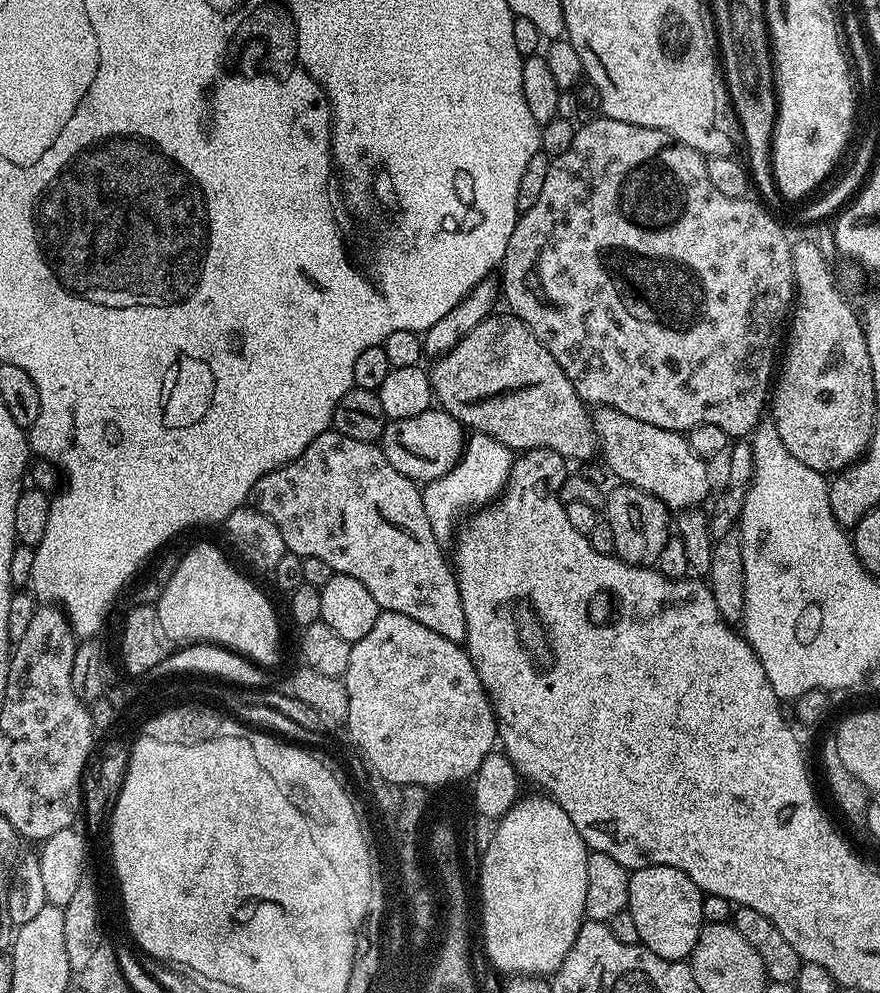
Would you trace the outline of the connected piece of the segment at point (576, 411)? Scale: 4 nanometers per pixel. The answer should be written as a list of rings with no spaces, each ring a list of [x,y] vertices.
[[[487,316],[466,338],[444,353],[430,368],[435,403],[454,417],[465,429],[492,436],[513,450],[549,448],[576,462],[588,462],[597,451],[596,432],[592,429],[589,405],[574,390],[570,378],[554,362],[554,354],[534,338],[517,316]]]

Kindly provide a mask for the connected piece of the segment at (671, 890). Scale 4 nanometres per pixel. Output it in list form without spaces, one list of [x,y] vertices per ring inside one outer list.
[[[651,864],[637,868],[629,875],[628,881],[630,890],[626,911],[634,914],[640,943],[658,954],[658,958],[687,961],[706,923],[702,914],[705,893],[685,872],[674,866]]]

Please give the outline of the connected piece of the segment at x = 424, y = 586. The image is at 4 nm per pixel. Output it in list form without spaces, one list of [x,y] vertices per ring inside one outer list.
[[[335,430],[323,432],[318,438],[314,438],[314,442],[310,442],[310,446],[306,446],[306,450],[298,459],[260,479],[256,484],[254,504],[262,514],[266,514],[266,518],[270,518],[270,522],[274,522],[274,526],[278,526],[282,534],[282,542],[286,542],[289,552],[302,557],[322,558],[322,562],[327,562],[332,567],[333,573],[358,578],[358,582],[362,582],[362,586],[366,586],[366,590],[374,594],[374,602],[378,602],[381,610],[406,614],[406,618],[414,618],[414,622],[422,622],[422,626],[430,626],[430,630],[434,630],[434,634],[442,634],[442,638],[463,641],[466,634],[466,614],[462,614],[462,594],[458,590],[453,565],[449,557],[447,560],[443,550],[440,549],[443,548],[442,542],[434,534],[434,530],[430,530],[430,518],[426,518],[424,493],[416,481],[406,478],[406,474],[398,474],[398,470],[394,470],[394,466],[386,462],[386,454],[382,454],[382,450],[375,443],[358,442],[358,438],[346,438]]]

